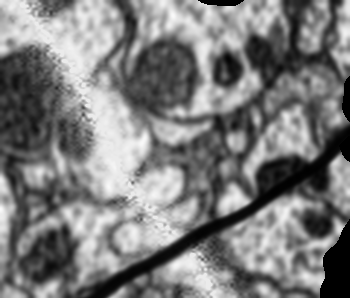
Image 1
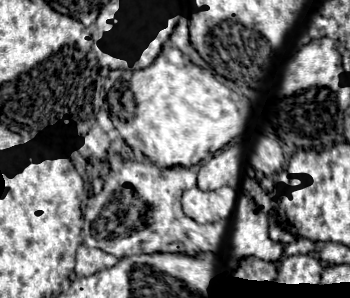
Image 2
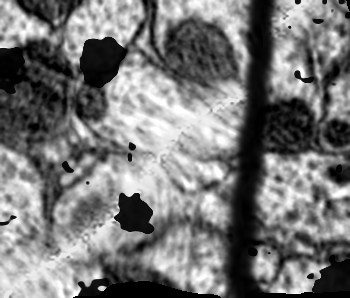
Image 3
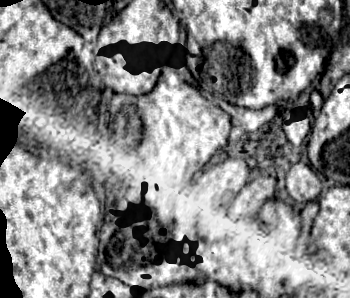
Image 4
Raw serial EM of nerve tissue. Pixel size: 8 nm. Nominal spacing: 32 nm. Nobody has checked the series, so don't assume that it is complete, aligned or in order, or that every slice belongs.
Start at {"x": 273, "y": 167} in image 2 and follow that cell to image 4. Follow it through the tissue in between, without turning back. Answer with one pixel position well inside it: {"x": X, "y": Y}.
{"x": 304, "y": 186}

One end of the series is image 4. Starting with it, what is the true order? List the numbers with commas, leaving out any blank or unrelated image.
4, 2, 1, 3

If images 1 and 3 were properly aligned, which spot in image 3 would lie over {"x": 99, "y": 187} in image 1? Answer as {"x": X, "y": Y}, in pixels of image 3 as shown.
{"x": 124, "y": 138}

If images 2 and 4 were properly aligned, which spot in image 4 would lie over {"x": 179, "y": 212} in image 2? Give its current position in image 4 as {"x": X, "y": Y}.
{"x": 192, "y": 232}

